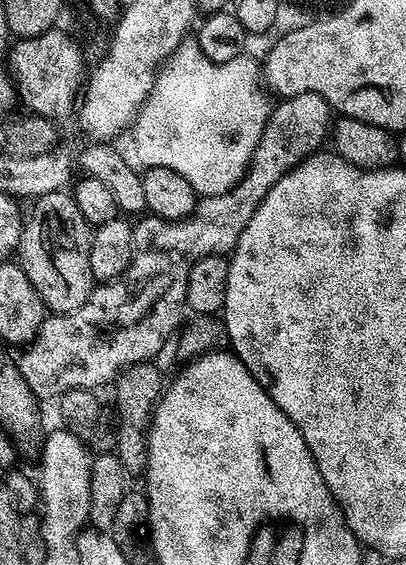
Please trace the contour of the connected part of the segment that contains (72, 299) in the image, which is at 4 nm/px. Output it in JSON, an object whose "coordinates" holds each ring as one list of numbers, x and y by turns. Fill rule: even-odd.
{"coordinates":[[68,191,43,194,36,197,32,204,33,209,24,217,21,240,17,244,16,255,21,268,27,278,31,278,31,286,35,286,50,313,79,310,95,287,91,274,91,225,83,218]]}

